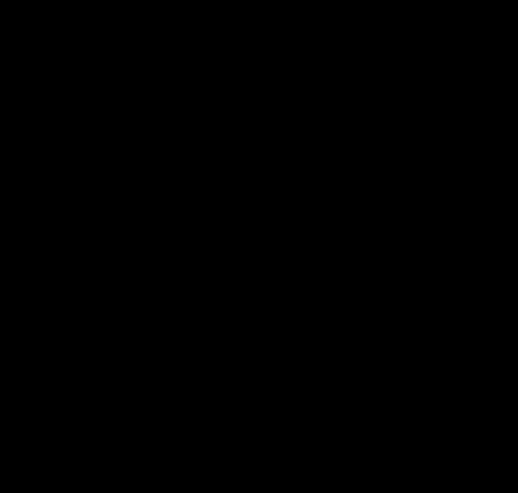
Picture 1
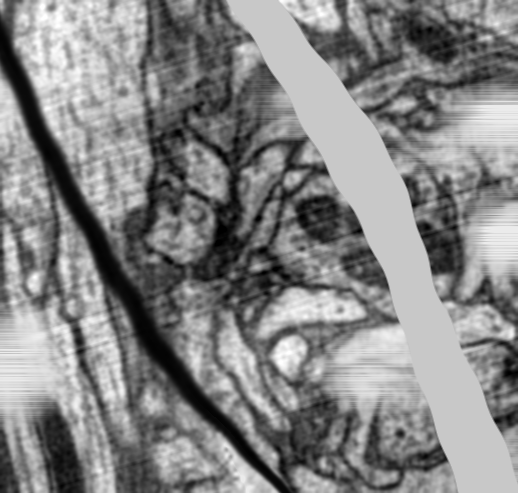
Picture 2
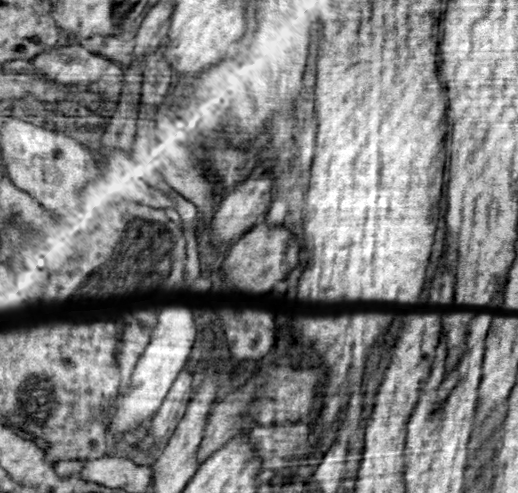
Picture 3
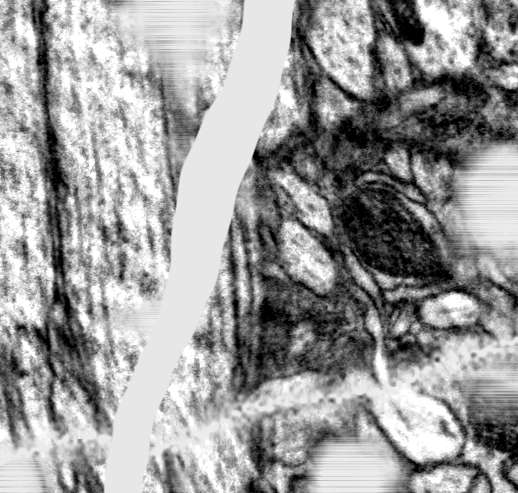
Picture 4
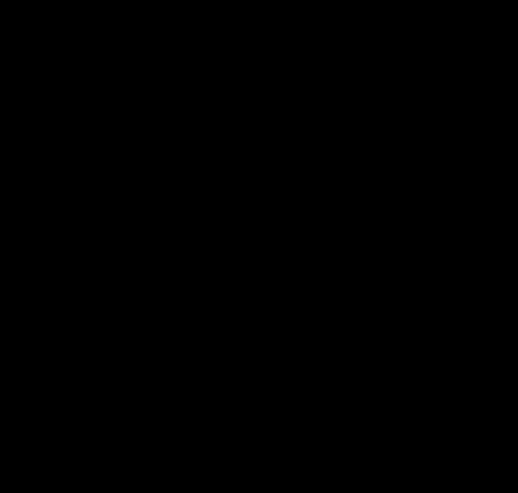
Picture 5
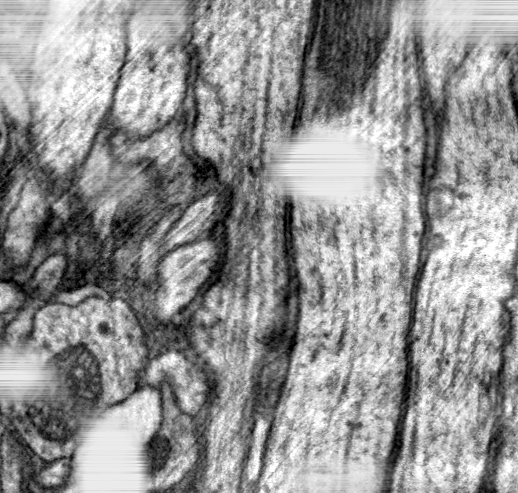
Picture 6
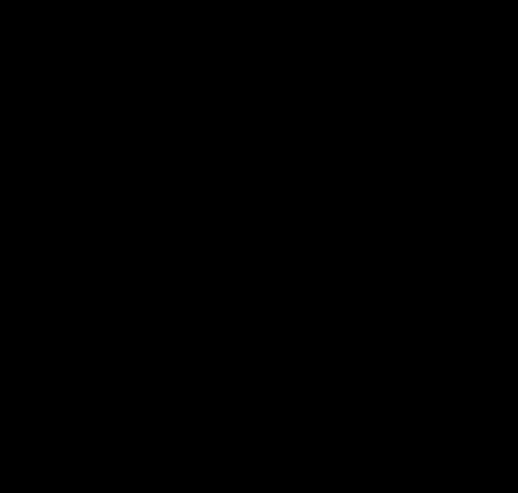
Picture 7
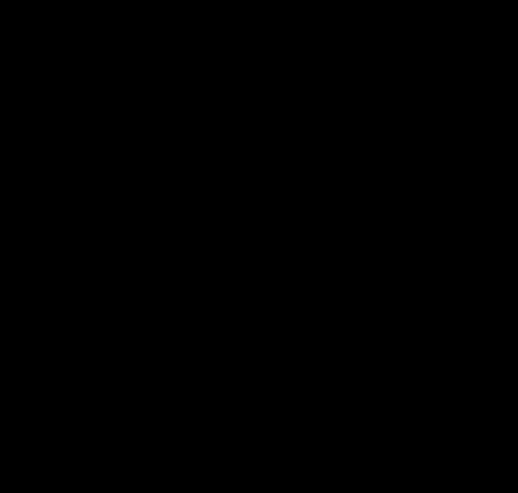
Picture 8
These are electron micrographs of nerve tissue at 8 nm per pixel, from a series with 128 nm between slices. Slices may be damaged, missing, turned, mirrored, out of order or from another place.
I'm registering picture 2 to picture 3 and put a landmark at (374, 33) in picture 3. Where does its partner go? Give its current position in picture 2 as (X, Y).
(91, 30)

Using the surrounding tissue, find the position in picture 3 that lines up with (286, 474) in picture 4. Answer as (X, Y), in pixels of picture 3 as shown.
(240, 474)

